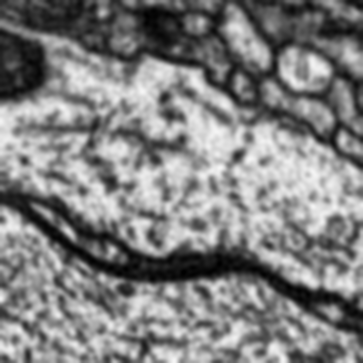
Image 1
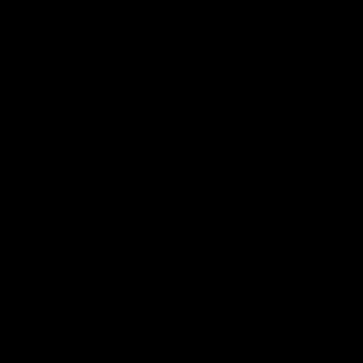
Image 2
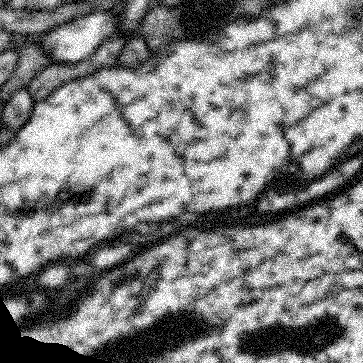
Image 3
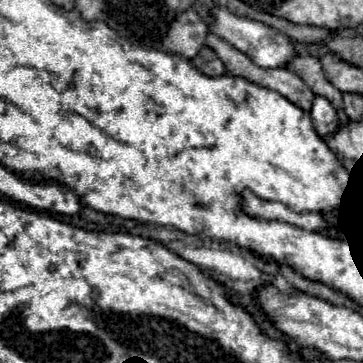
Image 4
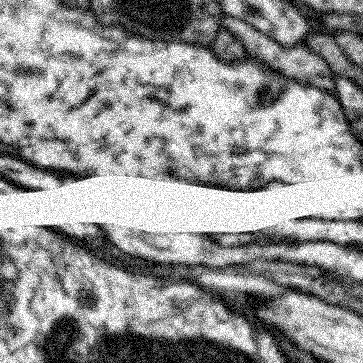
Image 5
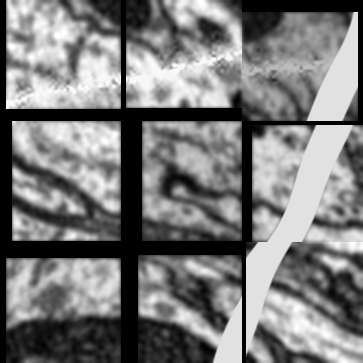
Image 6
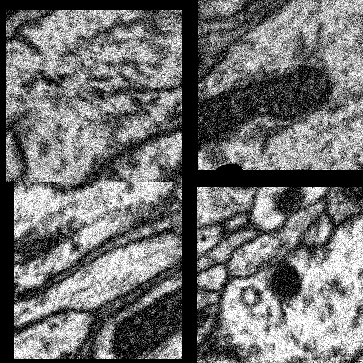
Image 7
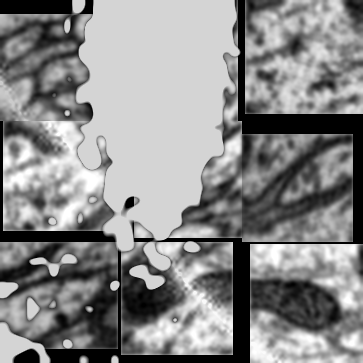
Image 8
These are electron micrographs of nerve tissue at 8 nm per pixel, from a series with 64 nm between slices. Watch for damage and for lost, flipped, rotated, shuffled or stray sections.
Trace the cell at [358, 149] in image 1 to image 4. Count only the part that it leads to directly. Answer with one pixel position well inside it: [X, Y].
[325, 117]

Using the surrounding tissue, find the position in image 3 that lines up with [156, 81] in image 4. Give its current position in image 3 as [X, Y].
[190, 71]

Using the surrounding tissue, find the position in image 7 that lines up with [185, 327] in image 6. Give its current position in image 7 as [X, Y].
[156, 296]

